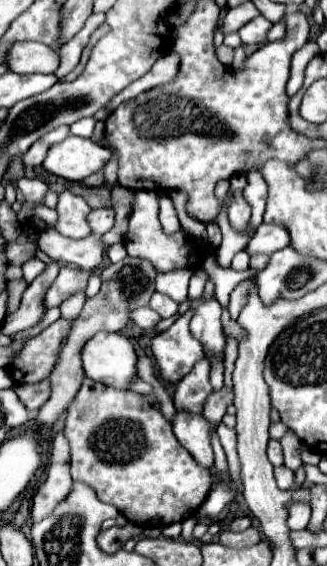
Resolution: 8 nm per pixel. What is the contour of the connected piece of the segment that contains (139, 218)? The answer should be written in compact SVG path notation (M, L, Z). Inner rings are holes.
M136 191L134 211L130 217L130 229L126 235L126 249L128 249L128 255L132 255L132 257L150 259L154 263L154 267L162 273L176 271L176 269L188 269L188 267L192 267L192 263L198 265L206 255L206 249L202 245L198 245L196 241L192 241L182 229L174 235L166 235L162 231L162 225L158 221L156 191Z

